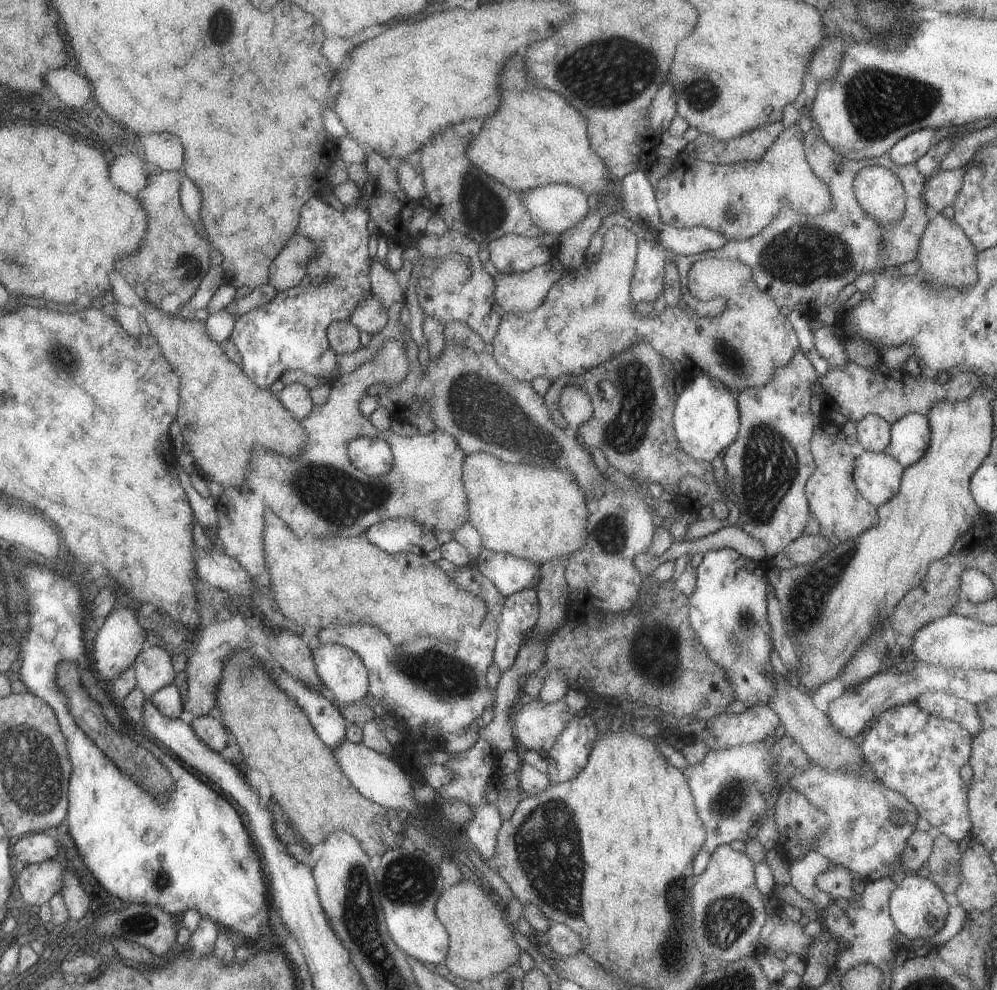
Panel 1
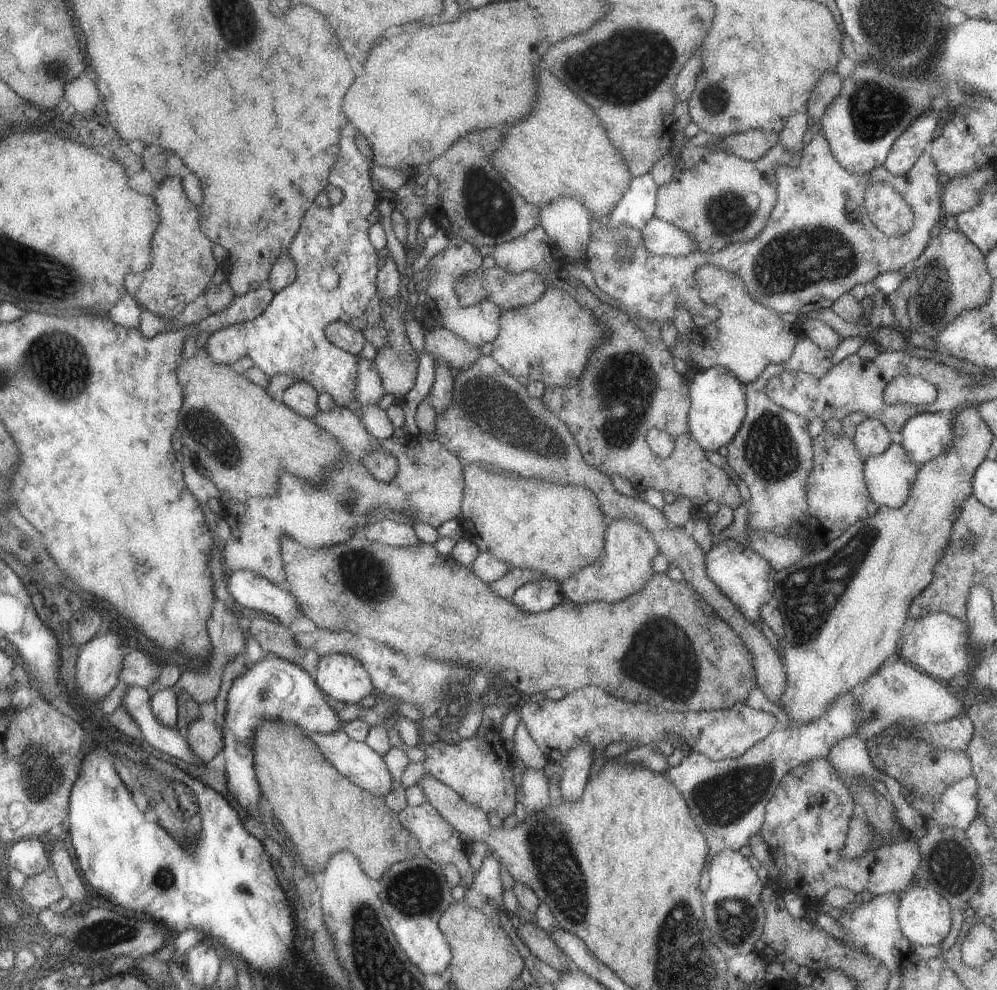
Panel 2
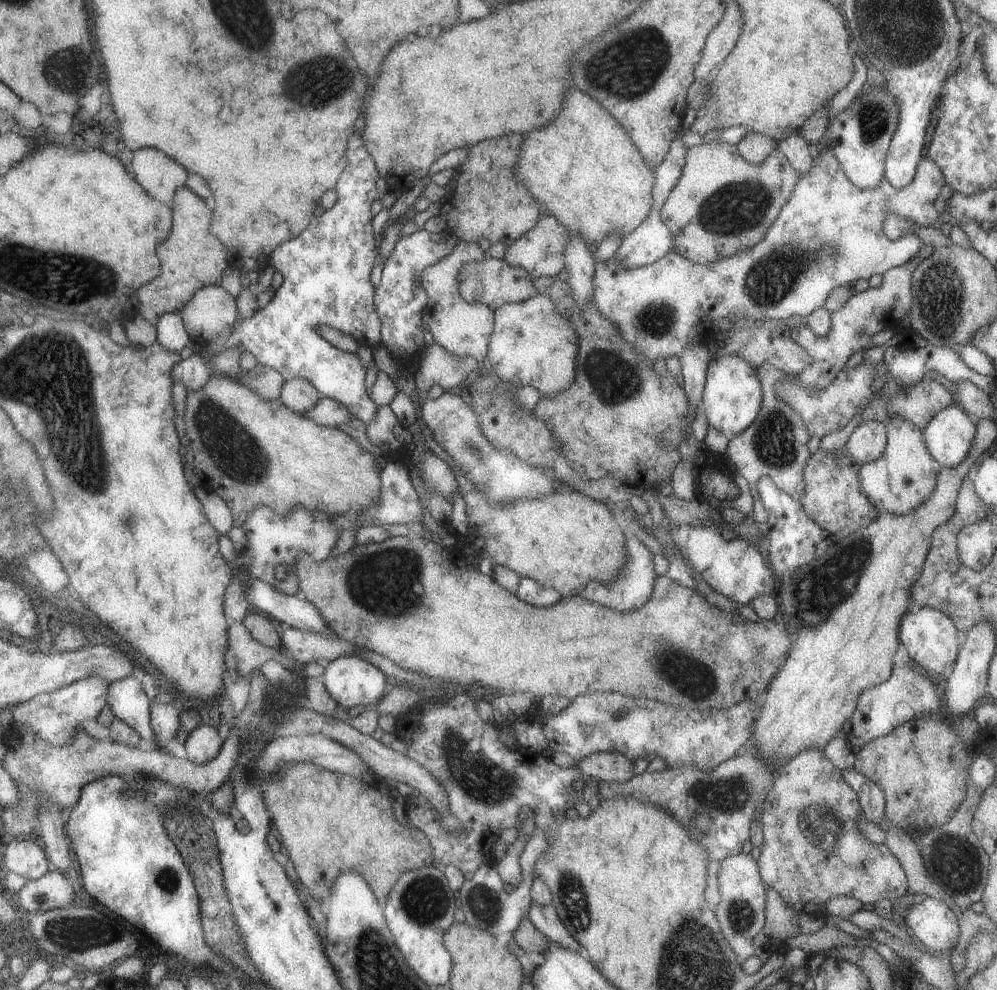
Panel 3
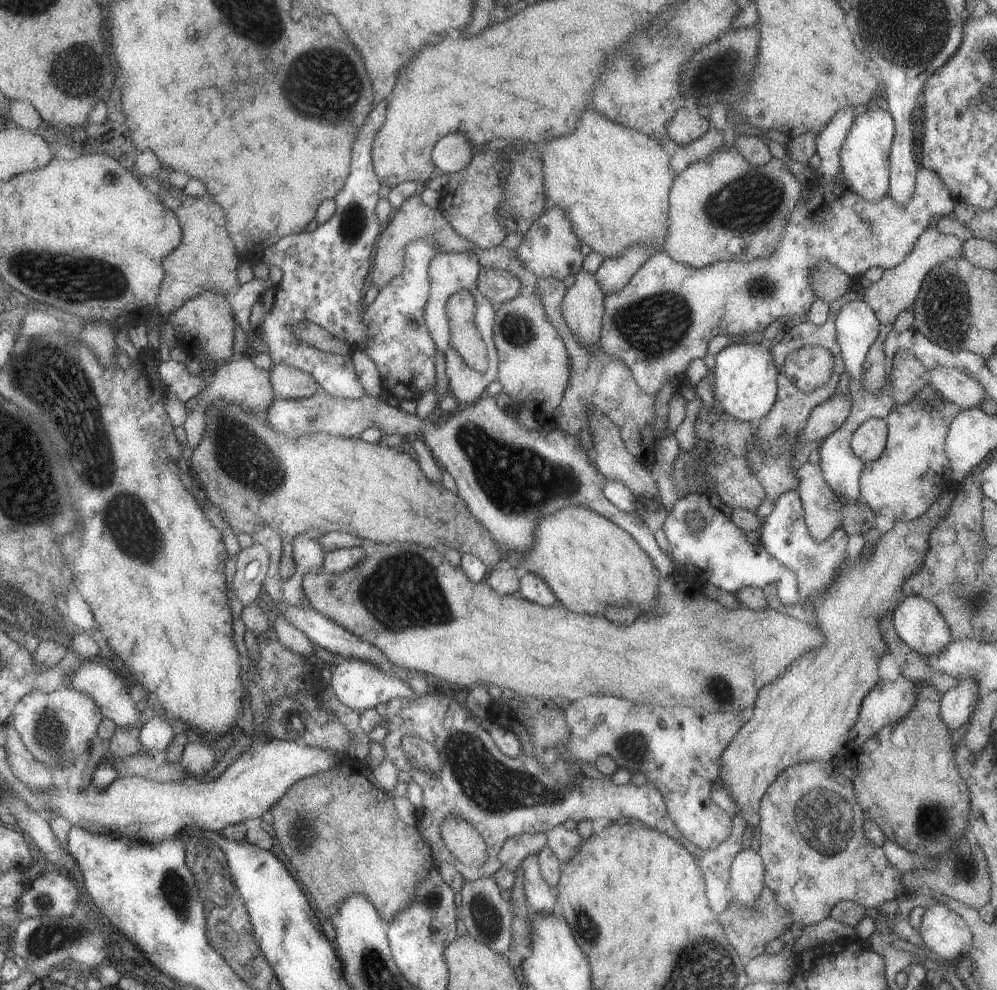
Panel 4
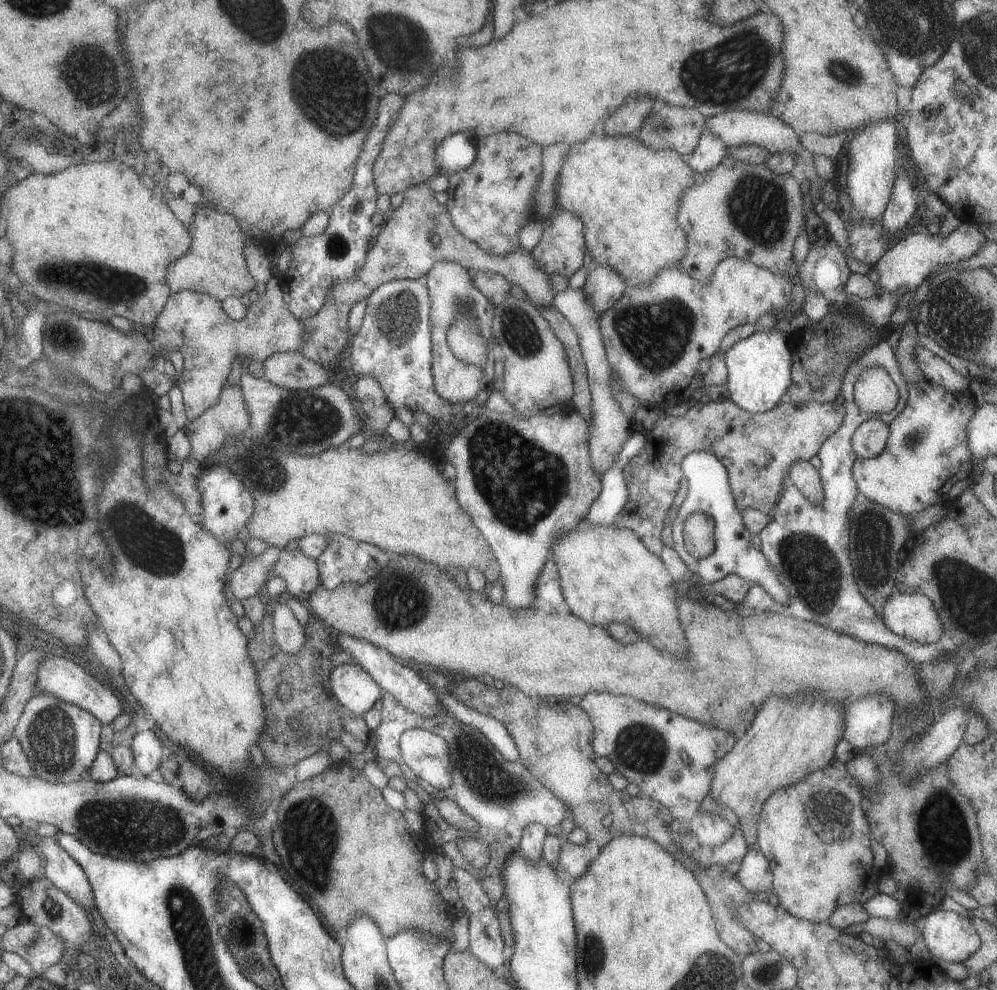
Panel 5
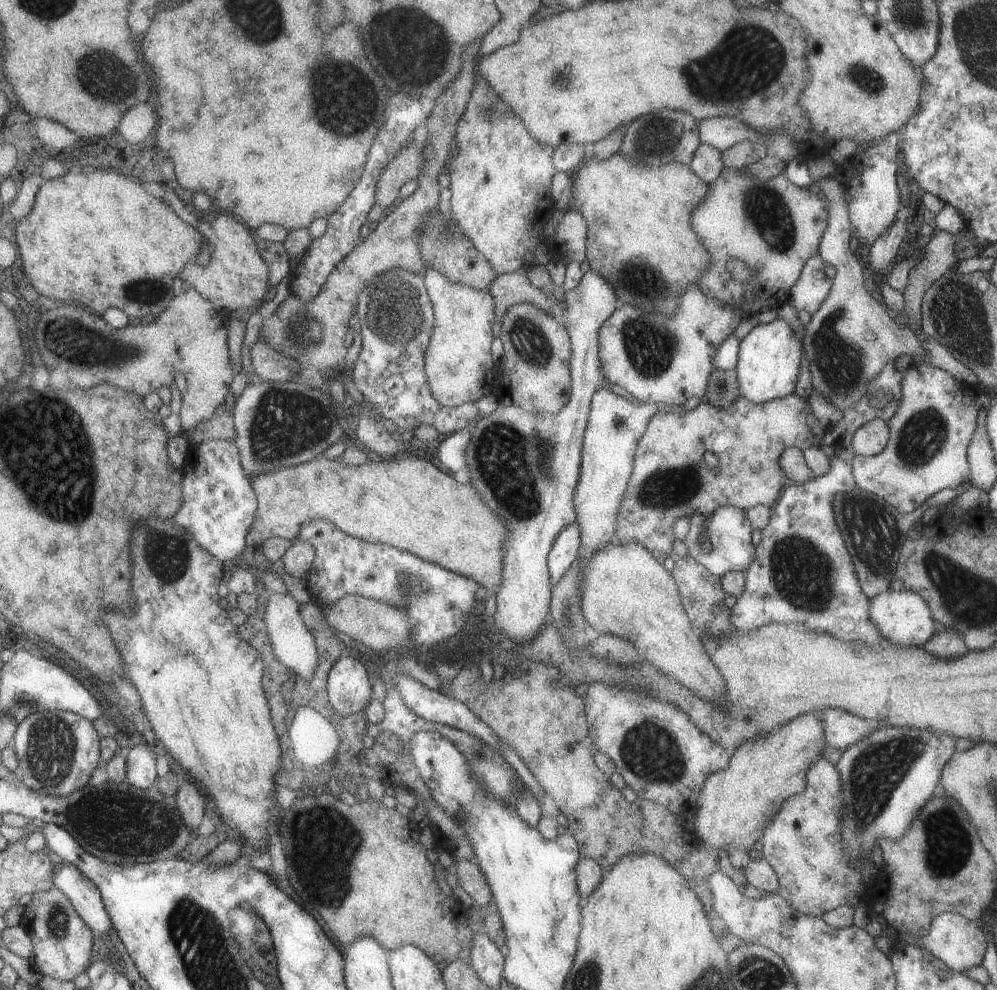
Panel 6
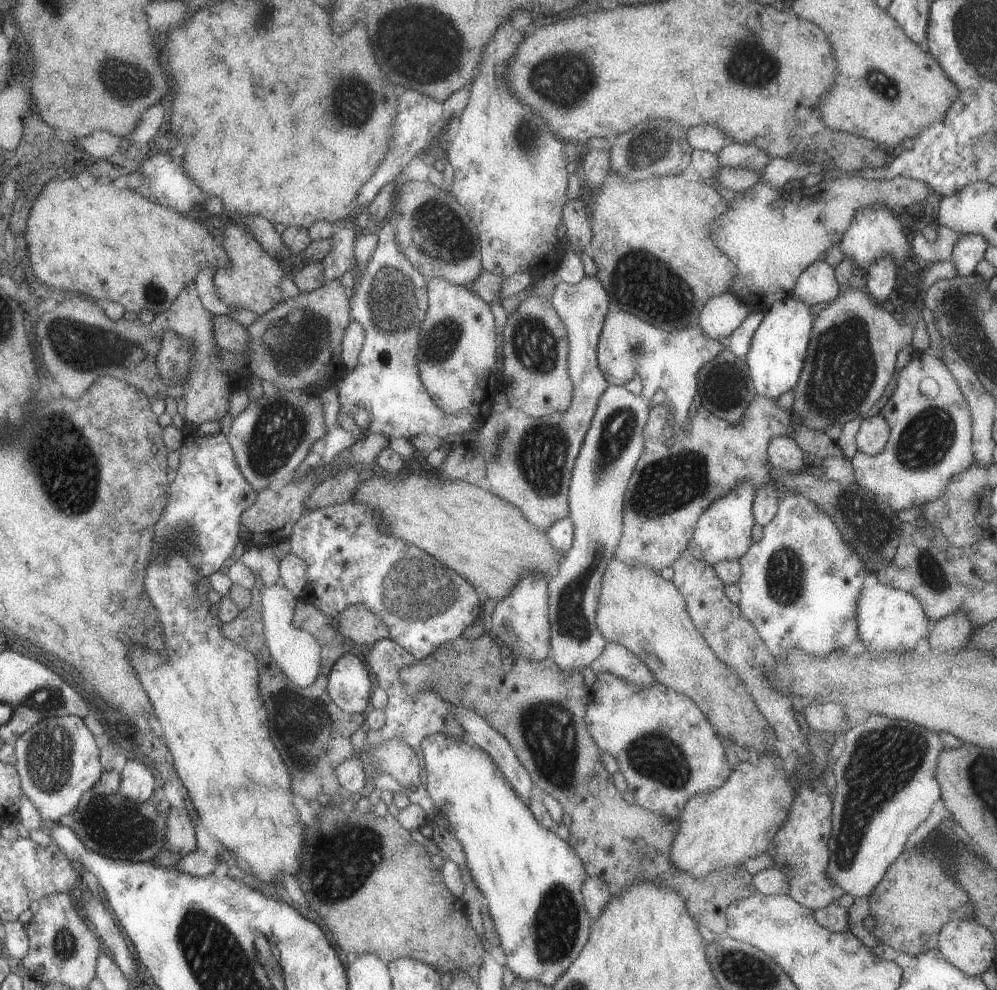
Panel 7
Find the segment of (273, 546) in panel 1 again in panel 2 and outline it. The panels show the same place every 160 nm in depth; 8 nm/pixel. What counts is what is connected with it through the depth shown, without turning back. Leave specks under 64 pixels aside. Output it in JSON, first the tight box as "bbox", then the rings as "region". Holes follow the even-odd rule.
{"bbox":[278,534,757,714],"region":[[[358,534],[345,542],[327,548],[310,549],[301,546],[296,540],[288,536],[278,538],[280,546],[280,560],[284,575],[286,576],[285,586],[289,594],[294,596],[298,607],[303,615],[310,618],[320,629],[328,631],[349,631],[354,635],[373,638],[377,642],[389,644],[393,650],[399,652],[417,652],[421,656],[433,658],[434,661],[450,661],[456,665],[466,665],[473,672],[480,671],[490,677],[491,673],[497,676],[497,680],[503,685],[511,685],[519,692],[526,694],[527,698],[535,693],[545,693],[550,688],[561,688],[566,694],[584,686],[595,685],[602,688],[608,695],[618,699],[634,702],[647,703],[656,707],[663,707],[666,711],[683,714],[685,711],[716,711],[719,709],[731,708],[735,703],[744,703],[749,690],[757,687],[753,680],[754,664],[751,653],[739,638],[739,635],[726,623],[723,622],[715,611],[691,588],[685,581],[675,582],[665,573],[653,573],[646,585],[638,593],[629,595],[623,600],[606,603],[593,601],[587,604],[575,604],[569,598],[563,596],[561,604],[546,611],[536,613],[523,612],[517,605],[514,605],[509,597],[501,598],[495,594],[488,583],[483,582],[469,566],[455,562],[451,555],[441,555],[433,545],[429,543],[417,543],[408,547],[392,547],[377,542],[369,542],[364,536]]]}

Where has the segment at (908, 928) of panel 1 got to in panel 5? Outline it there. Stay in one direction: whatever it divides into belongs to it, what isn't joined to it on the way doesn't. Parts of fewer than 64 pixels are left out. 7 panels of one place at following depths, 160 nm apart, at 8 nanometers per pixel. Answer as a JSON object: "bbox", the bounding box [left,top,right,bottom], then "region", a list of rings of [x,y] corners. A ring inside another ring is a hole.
{"bbox":[919,910,981,963],"region":[[[932,910],[919,928],[930,956],[940,960],[962,963],[981,944],[972,922],[953,911]]]}

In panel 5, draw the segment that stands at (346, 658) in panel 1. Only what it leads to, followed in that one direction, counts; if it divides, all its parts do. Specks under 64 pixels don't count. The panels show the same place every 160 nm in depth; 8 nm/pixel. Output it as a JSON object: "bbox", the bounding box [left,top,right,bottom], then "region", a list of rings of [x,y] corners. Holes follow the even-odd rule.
{"bbox":[330,664,520,763],"region":[[[339,664],[330,670],[330,691],[337,704],[362,716],[383,693],[382,688],[357,664]],[[445,689],[438,691],[438,700],[444,706],[444,710],[451,713],[457,722],[462,722],[479,730],[506,761],[515,763],[520,760],[511,735],[498,720],[467,708]]]}

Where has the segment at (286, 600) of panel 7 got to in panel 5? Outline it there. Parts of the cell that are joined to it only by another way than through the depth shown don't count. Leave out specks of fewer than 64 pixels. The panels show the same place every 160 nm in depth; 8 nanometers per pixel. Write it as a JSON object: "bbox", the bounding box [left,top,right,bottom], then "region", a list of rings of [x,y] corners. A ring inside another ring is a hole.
{"bbox":[270,598,307,655],"region":[[[283,598],[273,606],[270,615],[276,645],[288,655],[296,655],[307,642],[307,637],[299,621],[285,605]]]}

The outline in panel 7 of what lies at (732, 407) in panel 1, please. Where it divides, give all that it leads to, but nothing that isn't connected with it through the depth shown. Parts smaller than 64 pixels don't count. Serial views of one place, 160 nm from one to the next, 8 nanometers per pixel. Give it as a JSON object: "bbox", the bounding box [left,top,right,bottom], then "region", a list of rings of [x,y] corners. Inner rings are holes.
{"bbox":[743,294,814,399],"region":[[[790,294],[779,302],[773,302],[771,308],[763,313],[763,320],[753,332],[749,350],[743,358],[747,372],[749,372],[749,380],[757,395],[777,399],[797,386],[813,323],[814,315],[811,314],[809,308]]]}

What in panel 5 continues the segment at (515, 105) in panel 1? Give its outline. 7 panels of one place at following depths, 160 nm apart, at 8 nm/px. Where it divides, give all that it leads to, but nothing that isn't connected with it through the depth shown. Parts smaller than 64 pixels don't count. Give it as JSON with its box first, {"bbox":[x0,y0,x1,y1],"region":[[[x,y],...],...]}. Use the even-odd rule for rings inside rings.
{"bbox":[556,130,694,287],"region":[[[599,130],[592,131],[592,134],[586,141],[571,144],[570,149],[566,152],[565,160],[558,174],[556,204],[559,210],[572,212],[581,219],[584,245],[592,258],[592,265],[613,269],[613,272],[616,272],[623,279],[627,287],[641,287],[642,285],[648,285],[663,267],[677,265],[686,252],[686,236],[677,224],[676,216],[678,213],[678,202],[682,194],[693,184],[694,173],[685,159],[672,149],[665,148],[656,151],[655,149],[647,148],[636,139],[635,134],[615,138],[607,137],[605,134],[601,134]]]}

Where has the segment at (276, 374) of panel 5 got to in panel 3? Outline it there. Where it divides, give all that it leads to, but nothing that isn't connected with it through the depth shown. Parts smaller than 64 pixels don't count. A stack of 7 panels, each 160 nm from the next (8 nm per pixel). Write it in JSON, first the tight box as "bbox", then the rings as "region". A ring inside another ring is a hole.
{"bbox":[278,379,320,414],"region":[[[305,379],[286,380],[278,396],[285,407],[299,414],[311,410],[320,397],[320,392]]]}

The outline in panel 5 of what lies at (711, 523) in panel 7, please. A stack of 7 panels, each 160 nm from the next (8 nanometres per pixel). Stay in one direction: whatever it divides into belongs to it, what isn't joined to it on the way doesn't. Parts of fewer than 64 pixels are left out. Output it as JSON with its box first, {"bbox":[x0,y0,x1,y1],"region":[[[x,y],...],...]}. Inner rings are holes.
{"bbox":[672,451,789,605],"region":[[[693,451],[686,454],[681,461],[682,476],[685,478],[684,494],[679,504],[672,510],[672,541],[673,550],[685,563],[691,574],[696,574],[702,582],[709,583],[721,580],[728,574],[748,580],[752,585],[759,585],[779,604],[786,605],[789,595],[780,584],[777,574],[768,563],[765,555],[749,541],[750,532],[744,527],[742,514],[736,509],[728,483],[726,468],[719,462],[716,455],[705,451]],[[691,513],[708,514],[714,520],[714,549],[702,559],[693,558],[684,547],[682,537],[684,520]]]}

